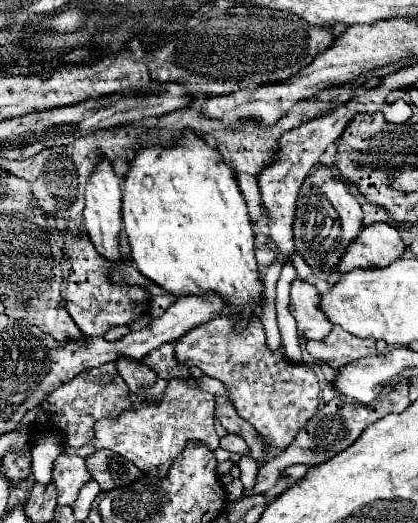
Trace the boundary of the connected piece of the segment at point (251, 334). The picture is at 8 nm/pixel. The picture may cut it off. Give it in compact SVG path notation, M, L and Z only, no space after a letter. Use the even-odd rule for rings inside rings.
M220 315L212 321L188 331L176 341L176 359L182 365L196 365L208 377L218 379L228 387L230 401L238 415L254 425L266 445L288 447L302 425L312 417L318 405L320 385L312 367L290 363L282 353L270 353L264 341L264 329L258 317L250 321L250 329L234 333L234 321Z

